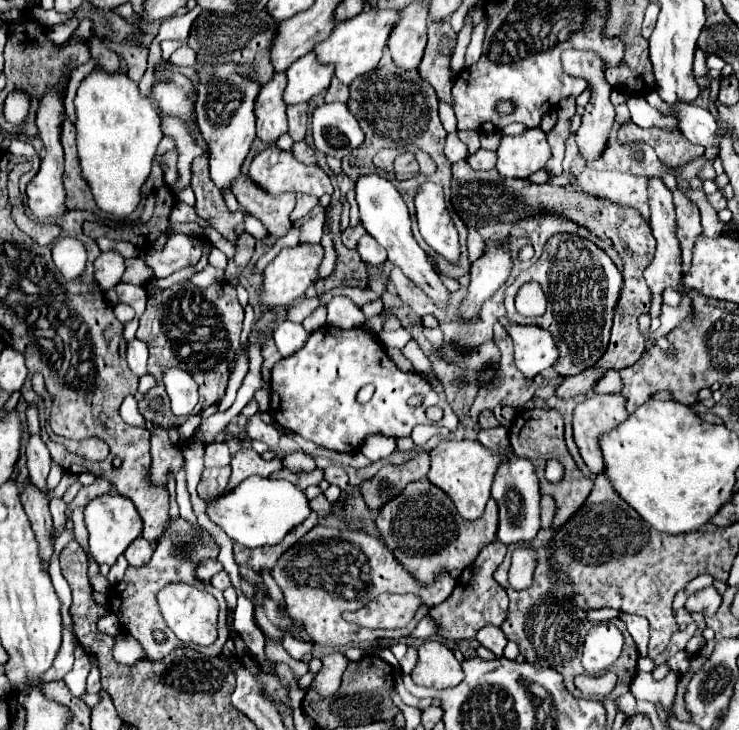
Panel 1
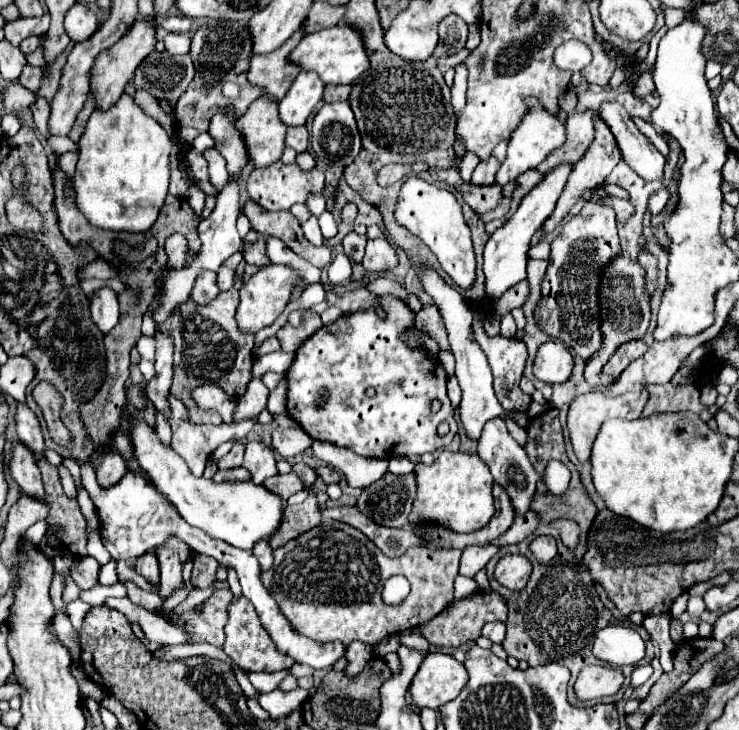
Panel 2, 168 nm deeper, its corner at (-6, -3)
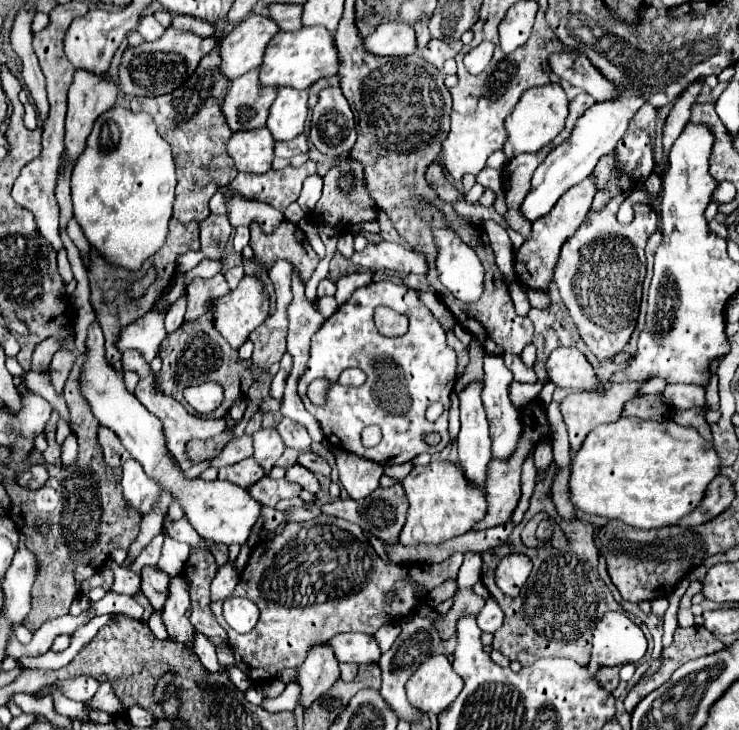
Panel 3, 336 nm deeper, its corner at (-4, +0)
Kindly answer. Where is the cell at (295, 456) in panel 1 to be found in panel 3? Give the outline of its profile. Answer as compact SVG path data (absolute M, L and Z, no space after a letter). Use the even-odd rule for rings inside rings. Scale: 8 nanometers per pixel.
M294 464L294 466L286 468L286 480L300 484L304 490L310 490L314 494L320 490L318 478L310 470L306 470L304 466L300 466L300 464Z

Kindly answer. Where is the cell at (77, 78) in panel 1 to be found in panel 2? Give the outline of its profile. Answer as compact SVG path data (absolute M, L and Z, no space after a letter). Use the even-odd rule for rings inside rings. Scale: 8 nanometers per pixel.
M68 151L68 153L60 155L60 167L62 167L62 171L64 171L68 177L74 175L76 161L78 161L78 151Z

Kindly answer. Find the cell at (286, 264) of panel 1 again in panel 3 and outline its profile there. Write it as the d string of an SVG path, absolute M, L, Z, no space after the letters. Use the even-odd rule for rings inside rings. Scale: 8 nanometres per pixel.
M244 276L236 290L216 300L214 304L214 328L218 328L222 338L232 348L240 348L248 340L248 334L256 330L266 318L268 318L268 294L264 292L262 282L252 276Z

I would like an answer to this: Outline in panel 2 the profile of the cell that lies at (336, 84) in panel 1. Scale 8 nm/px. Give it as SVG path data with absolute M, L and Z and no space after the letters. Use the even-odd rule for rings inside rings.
M328 85L324 93L324 103L348 101L348 95L350 95L350 85Z

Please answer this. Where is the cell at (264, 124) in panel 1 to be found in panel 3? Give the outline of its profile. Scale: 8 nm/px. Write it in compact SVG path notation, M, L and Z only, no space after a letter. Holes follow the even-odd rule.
M260 128L254 132L236 132L226 146L240 172L264 174L272 166L274 140L268 128Z

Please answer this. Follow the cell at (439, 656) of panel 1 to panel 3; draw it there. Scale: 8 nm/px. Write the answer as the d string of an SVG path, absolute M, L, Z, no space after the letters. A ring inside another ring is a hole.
M430 656L430 660L420 664L420 668L410 676L410 680L406 682L406 692L414 708L422 710L424 714L440 714L458 698L458 694L462 692L462 684L462 678L452 670L452 664L446 656Z

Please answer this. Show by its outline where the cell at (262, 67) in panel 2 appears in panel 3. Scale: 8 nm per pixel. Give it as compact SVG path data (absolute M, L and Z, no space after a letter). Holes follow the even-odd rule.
M250 70L230 84L222 102L222 114L232 132L256 130L266 124L268 108L276 98L276 88L260 88L258 70Z

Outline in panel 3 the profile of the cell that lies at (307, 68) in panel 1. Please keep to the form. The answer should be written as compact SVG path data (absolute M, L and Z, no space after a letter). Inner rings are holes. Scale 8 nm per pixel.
M280 88L274 104L270 106L266 128L272 132L276 142L290 142L304 132L304 120L308 114L306 108L308 92Z

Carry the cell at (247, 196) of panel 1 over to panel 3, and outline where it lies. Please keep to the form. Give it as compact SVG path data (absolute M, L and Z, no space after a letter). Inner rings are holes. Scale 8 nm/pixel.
M282 222L272 234L264 234L256 224L252 224L250 232L250 246L254 250L256 264L260 264L266 270L266 264L274 264L274 260L284 258L298 268L300 280L304 284L310 280L312 272L318 266L318 256L310 248L304 232L296 224Z

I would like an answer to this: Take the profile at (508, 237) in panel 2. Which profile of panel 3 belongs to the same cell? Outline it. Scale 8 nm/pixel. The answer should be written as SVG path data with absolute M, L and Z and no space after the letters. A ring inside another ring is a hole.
M616 86L616 92L618 92L618 98L590 106L578 118L578 122L572 130L572 136L568 140L564 140L560 146L556 146L546 156L546 160L538 166L538 170L534 172L534 178L532 178L532 188L530 188L530 192L528 192L528 196L524 198L524 204L522 204L522 212L528 220L534 222L536 218L550 212L550 208L554 208L554 202L566 190L570 190L572 186L576 186L578 182L588 178L592 174L596 162L604 154L610 154L616 148L618 140L626 134L630 120L640 110L644 100L634 96L632 92L626 92L626 88L622 88L622 86Z

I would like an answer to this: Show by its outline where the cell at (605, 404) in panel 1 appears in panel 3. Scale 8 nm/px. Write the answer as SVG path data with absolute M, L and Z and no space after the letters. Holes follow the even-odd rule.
M622 382L622 384L606 384L606 394L604 396L598 396L598 394L592 394L592 392L574 392L574 394L568 394L562 404L560 404L560 412L562 412L562 418L564 418L564 424L568 428L568 436L570 436L570 448L572 452L578 452L578 448L582 446L586 434L590 430L594 430L596 426L600 424L608 424L608 422L616 422L622 414L622 406L626 400L638 396L636 394L636 388L640 384L634 382Z

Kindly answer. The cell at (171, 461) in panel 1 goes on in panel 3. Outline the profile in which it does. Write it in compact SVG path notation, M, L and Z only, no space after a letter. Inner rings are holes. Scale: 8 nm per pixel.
M184 294L180 300L176 300L176 302L170 306L170 310L168 310L168 314L166 314L166 332L168 332L168 334L182 326L182 322L184 322L184 312L186 312L186 304L188 304L188 300L186 300L186 294Z

